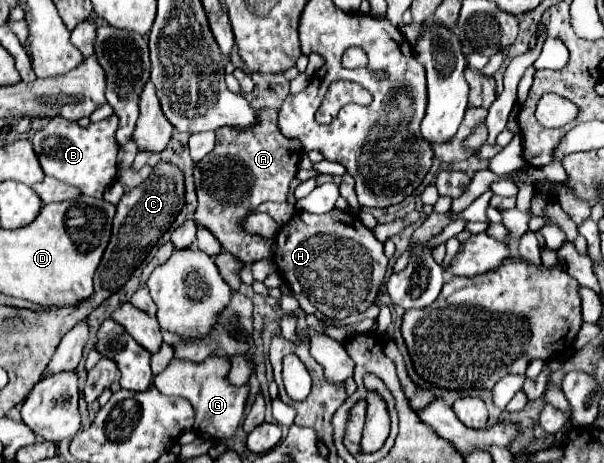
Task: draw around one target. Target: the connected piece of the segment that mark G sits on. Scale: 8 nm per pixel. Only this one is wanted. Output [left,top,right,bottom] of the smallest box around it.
[153,355,249,443]

